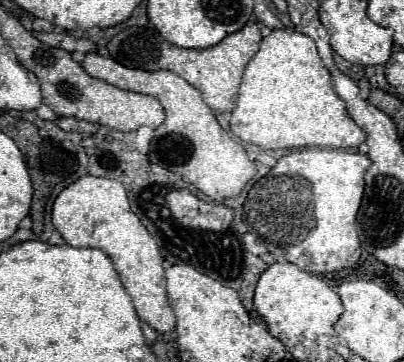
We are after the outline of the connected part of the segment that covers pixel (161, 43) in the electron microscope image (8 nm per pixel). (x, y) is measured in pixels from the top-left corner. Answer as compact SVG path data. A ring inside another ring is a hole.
M248 23L246 27L242 27L242 31L226 35L222 43L216 43L214 47L208 49L180 49L162 39L162 35L154 27L126 27L108 43L106 49L118 63L126 67L144 71L160 71L160 69L174 71L202 93L208 107L224 113L236 107L244 67L258 51L261 41L260 23Z

